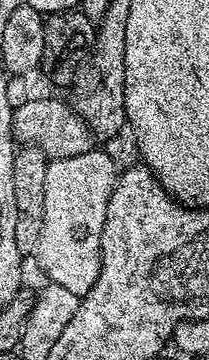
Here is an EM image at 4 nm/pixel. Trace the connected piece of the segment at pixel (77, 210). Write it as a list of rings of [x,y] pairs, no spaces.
[[[94,149],[49,163],[44,190],[43,227],[35,252],[49,283],[63,285],[71,293],[83,296],[99,277],[101,234],[107,215],[107,202],[117,184],[119,166],[105,151]]]

